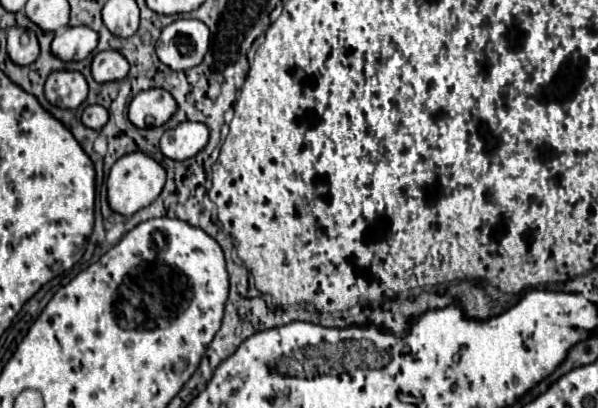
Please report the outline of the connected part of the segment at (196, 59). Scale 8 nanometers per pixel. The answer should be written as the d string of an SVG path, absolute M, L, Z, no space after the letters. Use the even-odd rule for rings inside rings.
M178 19L162 29L156 53L172 71L190 69L202 63L210 43L208 27L198 19Z

